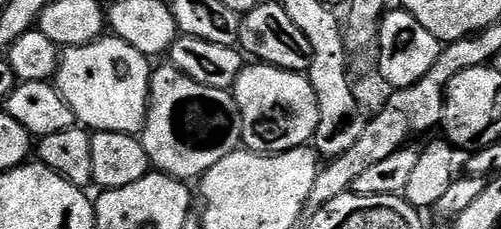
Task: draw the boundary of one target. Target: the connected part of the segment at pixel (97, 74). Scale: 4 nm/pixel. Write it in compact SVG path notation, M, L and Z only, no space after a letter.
M114 36L98 38L84 46L68 46L62 51L53 85L73 108L76 123L88 131L104 130L142 135L147 125L151 97L151 72L148 55L137 52L125 40Z

